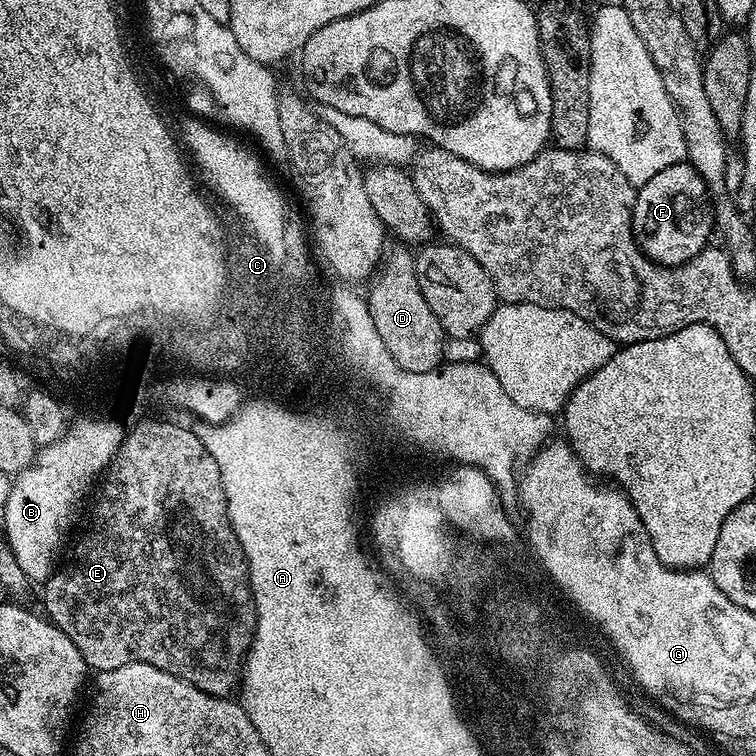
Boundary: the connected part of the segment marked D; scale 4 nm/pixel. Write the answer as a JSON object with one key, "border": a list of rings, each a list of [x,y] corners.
{"border":[[[404,244],[394,246],[385,255],[373,279],[375,282],[366,294],[368,309],[395,364],[408,373],[429,373],[443,365],[448,335],[418,286],[413,251]]]}

